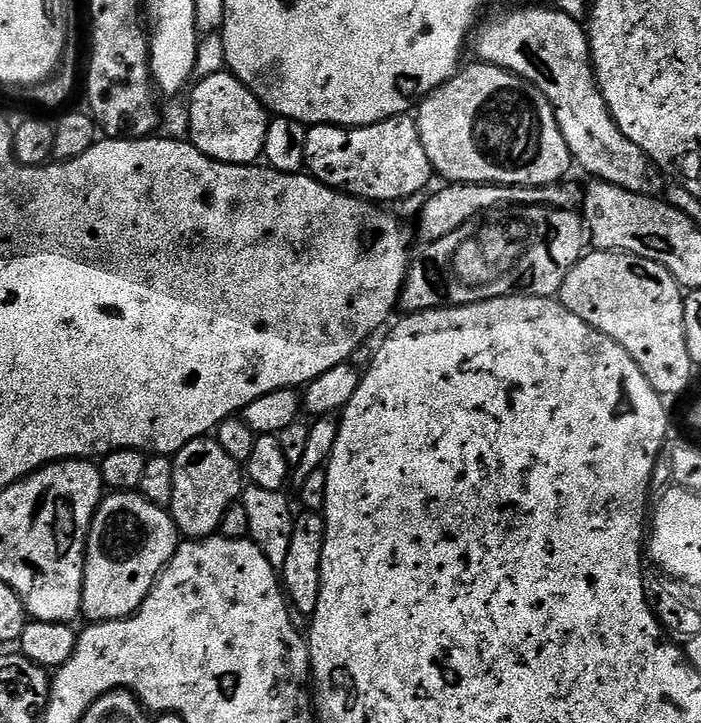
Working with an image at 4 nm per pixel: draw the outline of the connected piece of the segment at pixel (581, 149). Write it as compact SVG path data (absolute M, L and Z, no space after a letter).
M556 6L512 8L509 12L495 12L491 13L493 16L488 21L485 19L475 29L475 59L512 72L518 79L530 82L548 99L556 112L556 121L562 130L562 138L566 138L566 146L577 169L581 168L582 171L589 172L589 177L605 180L607 184L625 188L639 196L659 197L666 188L665 177L649 156L634 142L630 142L626 134L622 134L622 130L610 114L608 103L604 101L600 84L596 80L596 69L592 67L592 47L588 44L585 25L579 20L570 18L570 14L561 12Z

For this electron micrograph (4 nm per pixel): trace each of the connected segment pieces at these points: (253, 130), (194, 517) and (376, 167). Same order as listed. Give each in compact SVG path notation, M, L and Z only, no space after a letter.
M231 71L215 72L195 82L196 89L188 104L187 135L191 144L223 164L256 164L264 155L270 119L268 109Z
M214 438L191 440L171 457L171 462L174 466L174 498L170 505L172 521L176 523L181 537L203 540L205 536L211 536L219 529L222 514L226 514L230 505L241 499L246 487L245 473L242 471L241 464L234 462L234 458L230 458L230 454L226 454L226 450L222 450L222 446L218 446Z
M408 114L392 116L361 128L342 128L338 124L311 125L306 134L304 168L321 184L373 202L420 196L428 179L434 176L416 121Z

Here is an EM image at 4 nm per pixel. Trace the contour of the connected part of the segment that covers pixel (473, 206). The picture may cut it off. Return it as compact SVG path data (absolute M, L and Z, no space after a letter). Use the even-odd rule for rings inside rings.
M458 184L444 186L437 196L423 201L418 213L420 220L420 232L428 242L446 238L446 234L454 234L458 226L470 222L483 212L489 212L491 208L505 206L523 206L525 204L539 204L550 208L568 208L571 205L572 192L565 186L549 186L547 188L523 188L517 184Z

